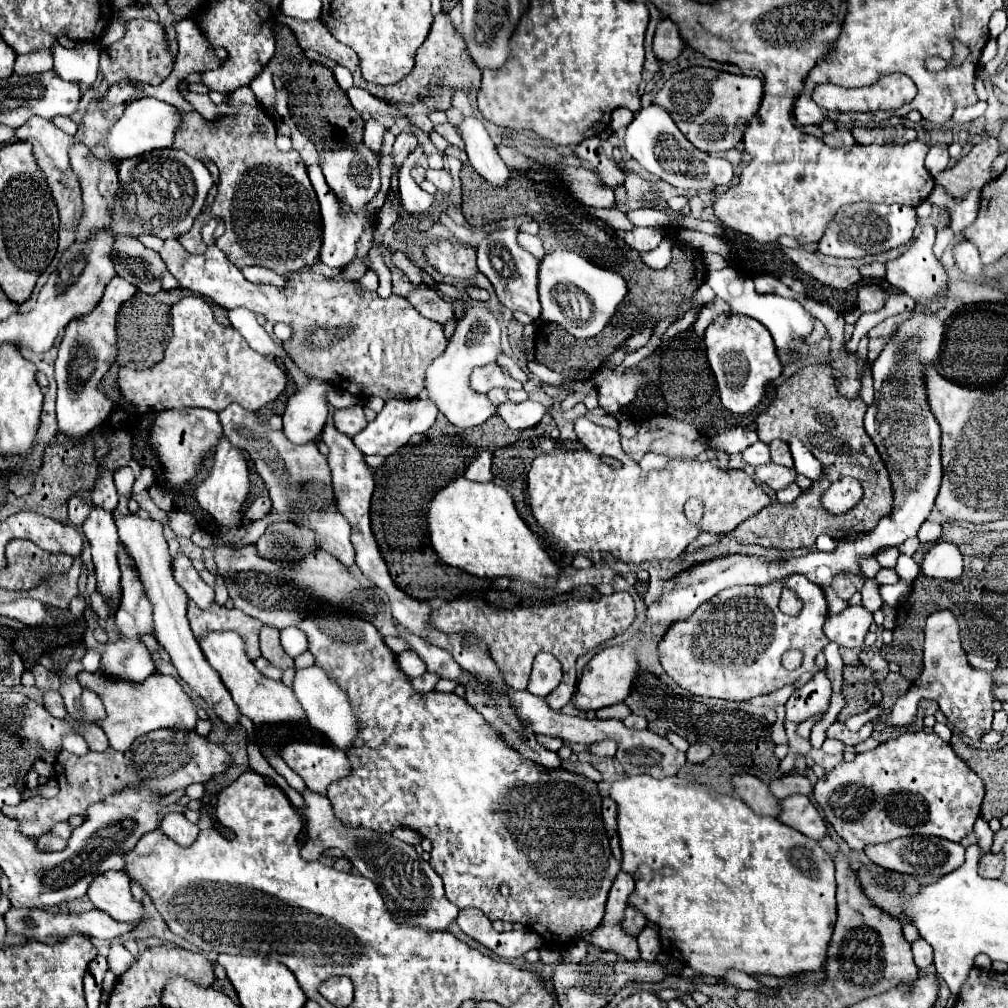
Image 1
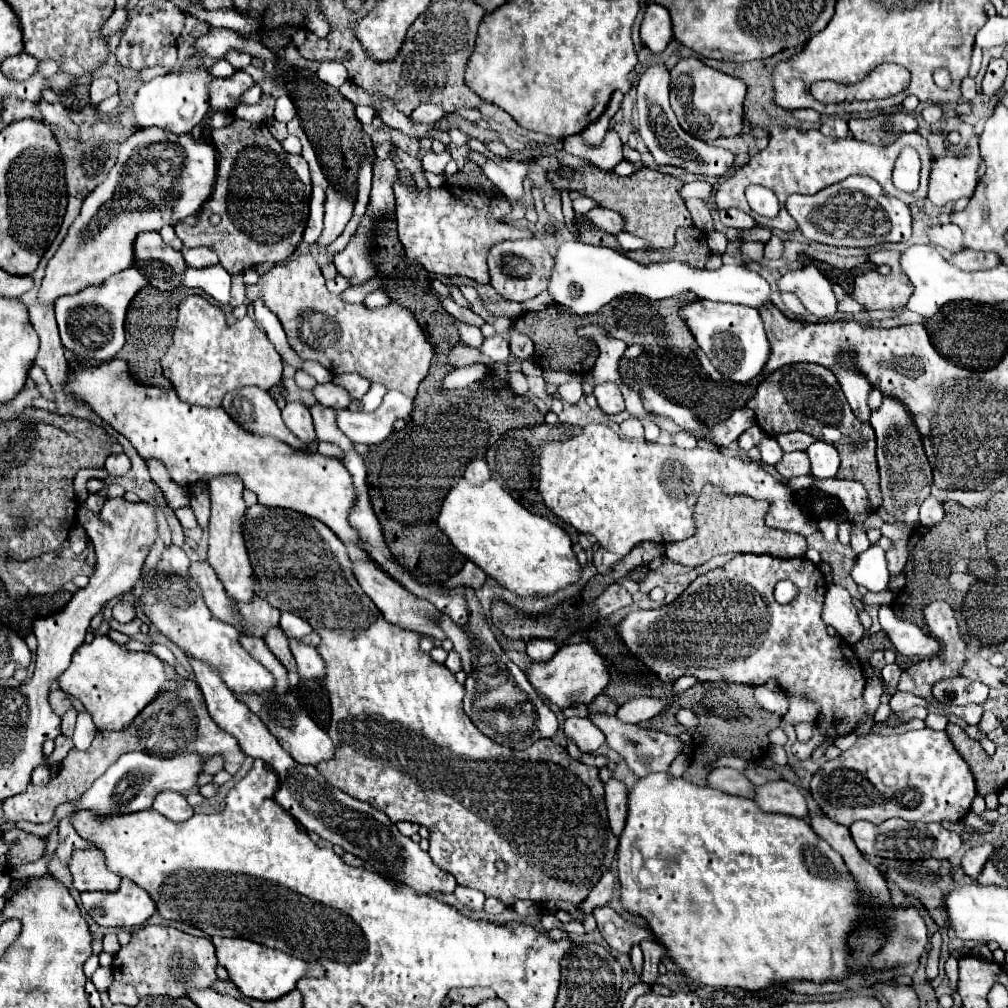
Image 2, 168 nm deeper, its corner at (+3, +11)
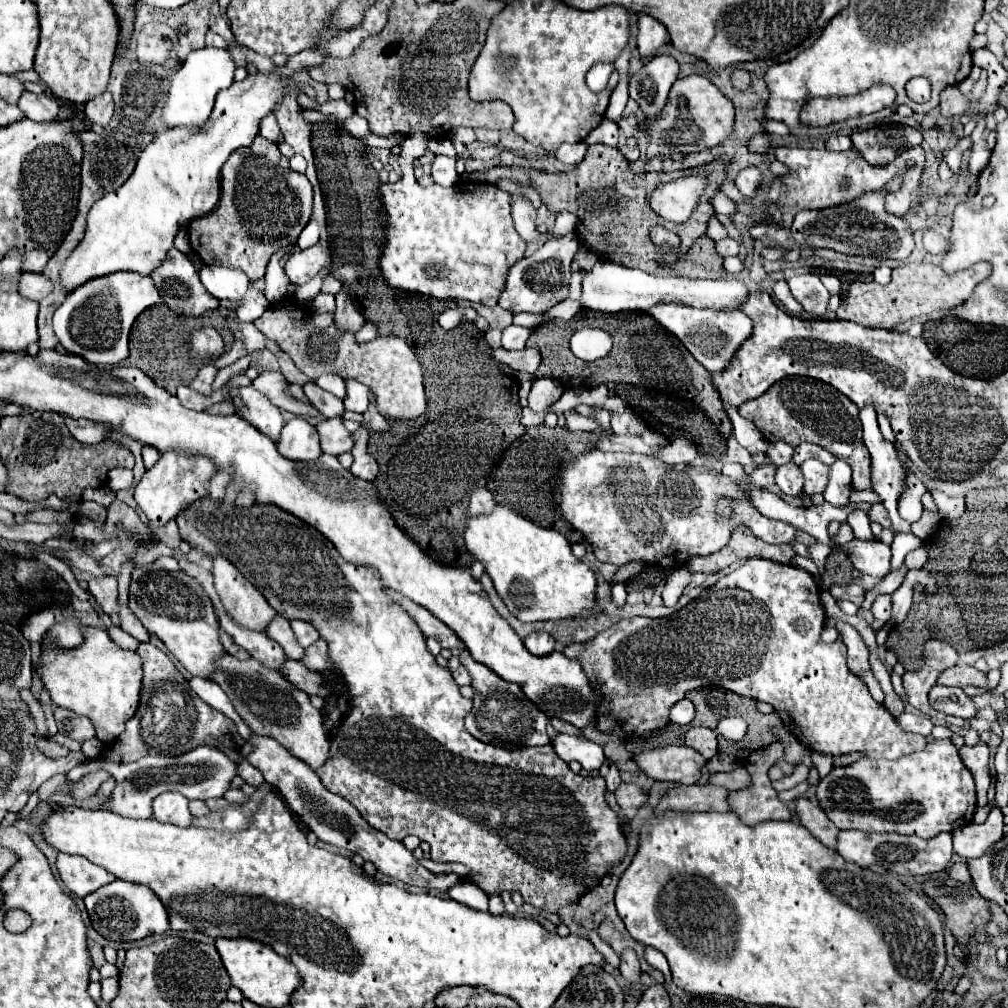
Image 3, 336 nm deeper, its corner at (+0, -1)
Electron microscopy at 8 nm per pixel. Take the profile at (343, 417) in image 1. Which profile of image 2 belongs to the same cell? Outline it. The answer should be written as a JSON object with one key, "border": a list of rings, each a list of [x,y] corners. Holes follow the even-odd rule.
{"border":[[[332,382],[316,384],[316,388],[312,392],[322,406],[328,406],[328,408],[334,408],[334,410],[346,410],[352,402],[350,394],[344,388],[332,384]]]}

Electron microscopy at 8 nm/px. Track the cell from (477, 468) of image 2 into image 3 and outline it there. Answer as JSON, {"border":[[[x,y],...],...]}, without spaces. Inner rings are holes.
{"border":[[[479,488],[471,494],[471,502],[469,502],[469,514],[471,516],[481,516],[481,514],[491,514],[493,508],[497,506],[497,502],[493,500],[491,492],[487,488]]]}

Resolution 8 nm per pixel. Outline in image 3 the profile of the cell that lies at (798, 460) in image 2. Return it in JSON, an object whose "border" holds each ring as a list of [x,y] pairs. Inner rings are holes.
{"border":[[[811,458],[801,464],[801,470],[805,476],[805,494],[821,494],[825,490],[825,482],[829,480],[829,466]]]}

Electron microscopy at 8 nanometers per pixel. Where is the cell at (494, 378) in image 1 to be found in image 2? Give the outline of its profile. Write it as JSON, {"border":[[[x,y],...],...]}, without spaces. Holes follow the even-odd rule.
{"border":[[[496,334],[492,338],[486,338],[480,346],[480,354],[486,356],[492,364],[504,364],[508,362],[508,356],[510,356],[510,348],[508,348],[508,334]]]}

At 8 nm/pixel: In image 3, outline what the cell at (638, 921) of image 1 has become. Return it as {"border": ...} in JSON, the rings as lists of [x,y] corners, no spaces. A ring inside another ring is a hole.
{"border":[[[625,950],[621,954],[621,966],[619,966],[619,972],[623,974],[625,980],[637,984],[639,982],[639,976],[641,976],[641,968],[639,968],[639,960],[635,956],[633,950]]]}

